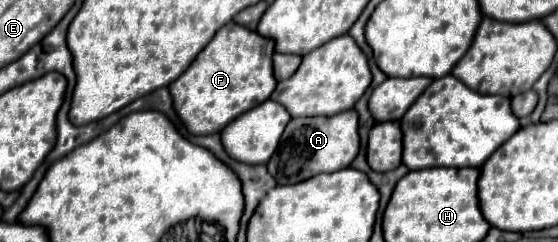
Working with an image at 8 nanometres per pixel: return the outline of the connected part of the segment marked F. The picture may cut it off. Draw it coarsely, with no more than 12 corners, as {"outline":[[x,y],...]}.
{"outline":[[235,22],[169,86],[191,134],[273,94],[275,40]]}

